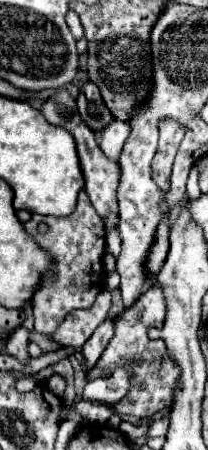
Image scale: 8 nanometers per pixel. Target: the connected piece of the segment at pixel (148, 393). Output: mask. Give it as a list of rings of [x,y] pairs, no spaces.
[[[157,283],[153,289],[143,293],[133,307],[125,309],[121,315],[117,315],[113,319],[115,335],[109,341],[109,345],[103,351],[97,365],[87,373],[87,381],[93,381],[93,379],[99,379],[103,375],[103,371],[113,373],[117,367],[129,367],[133,375],[131,375],[131,387],[129,387],[127,395],[114,405],[93,404],[85,400],[72,406],[64,404],[61,415],[59,415],[59,424],[67,418],[70,409],[76,410],[82,416],[84,424],[104,424],[111,415],[143,419],[143,417],[159,413],[165,407],[171,407],[173,389],[175,389],[177,379],[179,379],[179,369],[171,361],[171,357],[165,349],[165,341],[163,339],[149,339],[149,329],[151,327],[161,329],[163,325],[165,325],[165,299],[163,299],[161,287]]]

